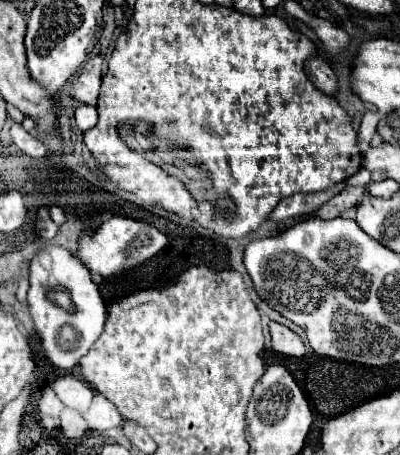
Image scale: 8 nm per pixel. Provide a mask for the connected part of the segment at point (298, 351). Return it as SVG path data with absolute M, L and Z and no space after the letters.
M275 321L269 323L269 331L271 331L271 345L275 353L283 353L289 357L303 357L305 345L297 333Z

